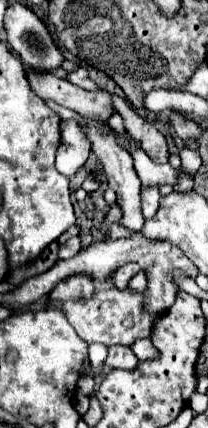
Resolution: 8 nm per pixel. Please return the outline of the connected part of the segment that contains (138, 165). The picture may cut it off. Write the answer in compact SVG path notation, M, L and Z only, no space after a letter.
M115 134L115 138L117 138L117 142L119 142L125 150L129 150L129 154L133 156L137 176L141 178L141 188L151 188L151 186L161 188L161 186L165 186L165 184L175 186L175 184L179 182L179 176L185 174L183 168L171 168L169 164L155 164L155 162L151 162L149 156L147 156L143 150L137 150L137 148L125 144L117 134Z

